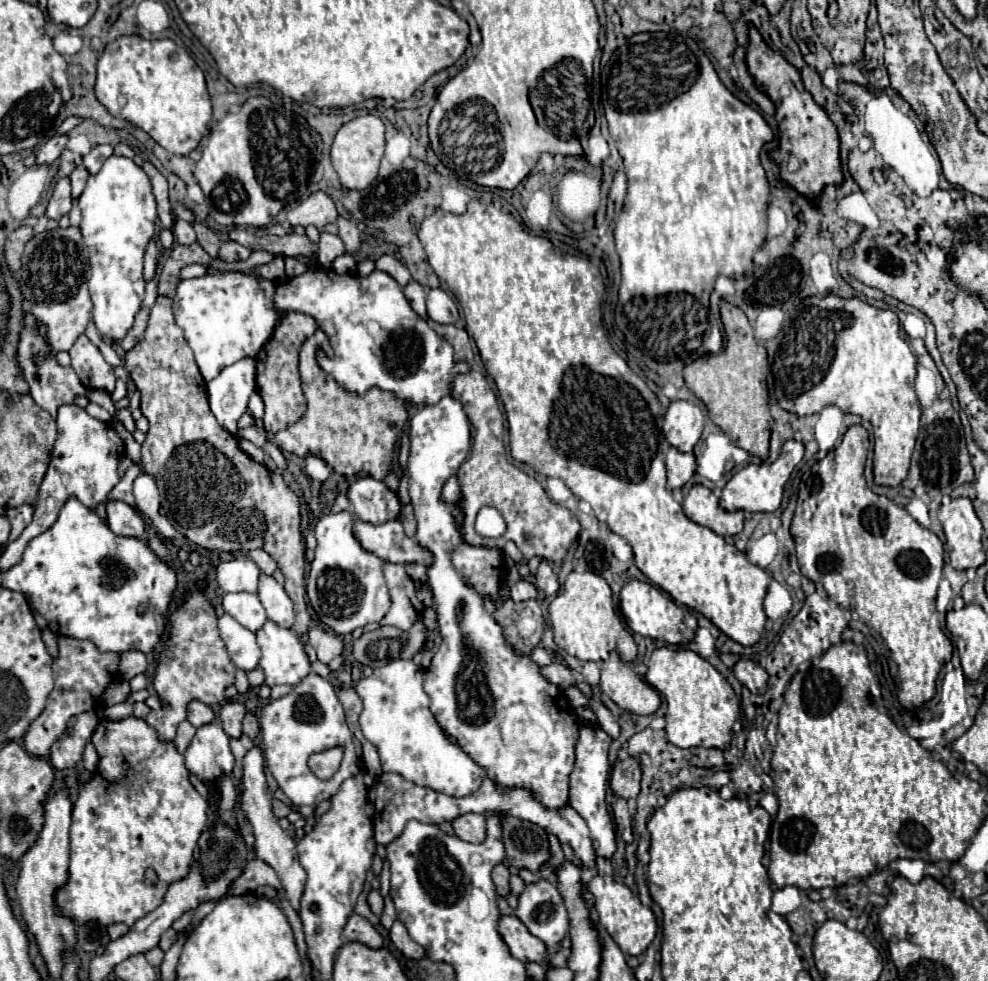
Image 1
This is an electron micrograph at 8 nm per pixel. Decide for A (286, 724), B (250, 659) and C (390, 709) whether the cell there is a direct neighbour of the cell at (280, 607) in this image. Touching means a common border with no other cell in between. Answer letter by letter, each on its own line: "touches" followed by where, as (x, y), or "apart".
A: apart
B: apart
C: apart

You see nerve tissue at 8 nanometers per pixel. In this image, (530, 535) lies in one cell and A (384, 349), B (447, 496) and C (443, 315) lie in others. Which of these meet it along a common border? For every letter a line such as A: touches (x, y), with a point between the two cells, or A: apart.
A: touches (453, 355)
B: touches (459, 488)
C: touches (443, 323)

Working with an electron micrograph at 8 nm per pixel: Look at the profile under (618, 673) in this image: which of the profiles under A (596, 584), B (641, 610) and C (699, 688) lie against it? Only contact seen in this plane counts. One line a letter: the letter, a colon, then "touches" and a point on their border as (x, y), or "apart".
A: touches (619, 657)
B: apart
C: touches (654, 688)

